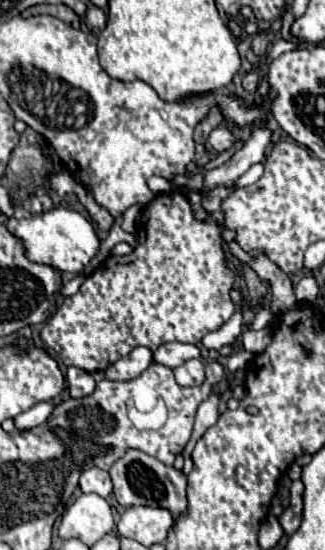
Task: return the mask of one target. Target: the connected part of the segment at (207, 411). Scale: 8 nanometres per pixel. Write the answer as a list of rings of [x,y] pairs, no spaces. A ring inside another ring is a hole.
[[[210,396],[208,400],[204,400],[200,406],[198,406],[197,413],[194,421],[194,432],[186,444],[186,450],[183,450],[182,456],[187,459],[191,457],[194,450],[194,446],[198,441],[198,438],[202,436],[202,432],[206,430],[206,426],[213,426],[218,421],[218,396]]]

